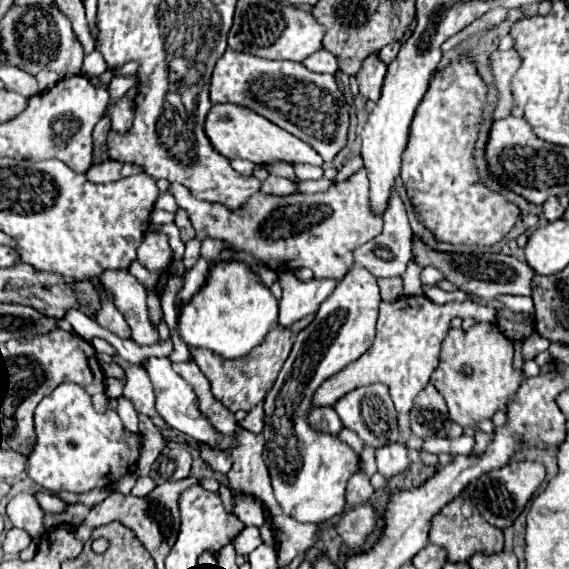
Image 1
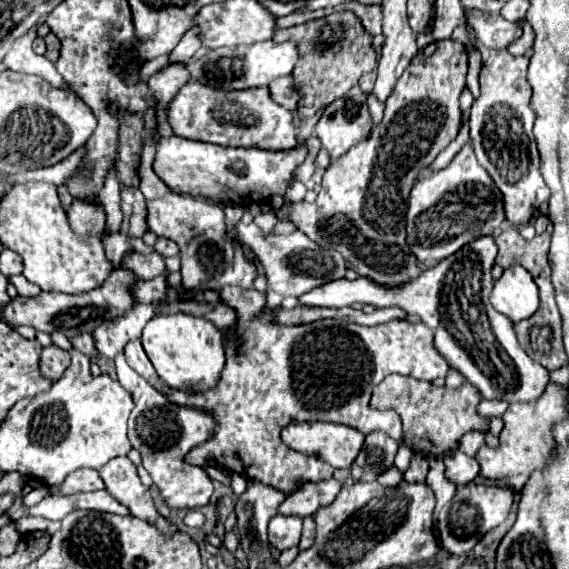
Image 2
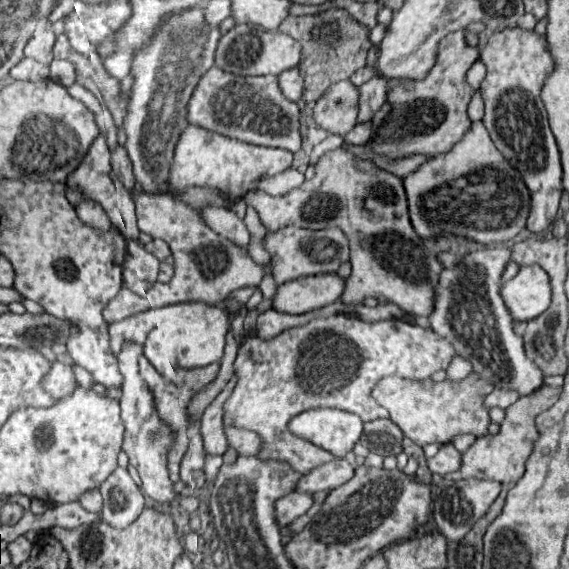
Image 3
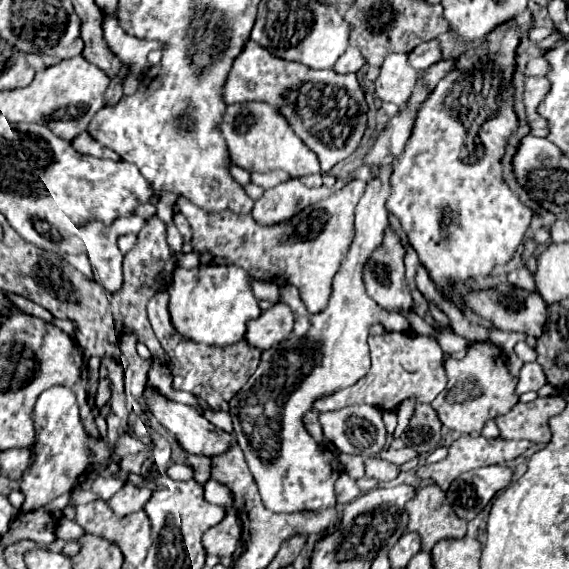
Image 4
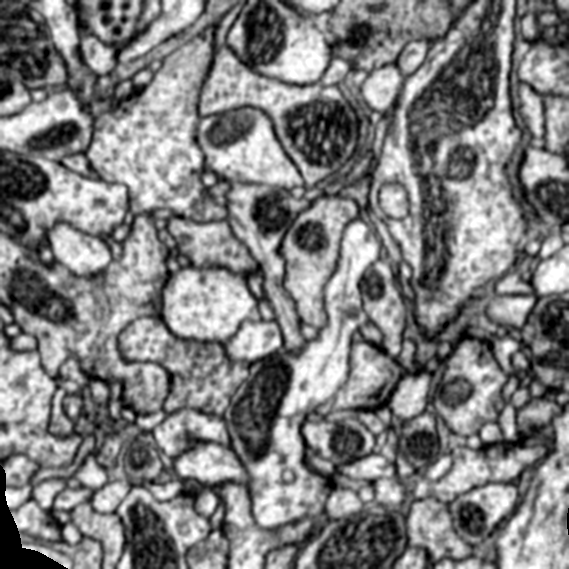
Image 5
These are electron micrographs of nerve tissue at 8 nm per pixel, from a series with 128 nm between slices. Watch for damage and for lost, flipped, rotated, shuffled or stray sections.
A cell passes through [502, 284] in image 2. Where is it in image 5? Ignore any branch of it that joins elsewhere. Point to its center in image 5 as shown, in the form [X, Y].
[557, 276]

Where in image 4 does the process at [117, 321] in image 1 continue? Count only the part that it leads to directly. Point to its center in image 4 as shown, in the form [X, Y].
[82, 264]

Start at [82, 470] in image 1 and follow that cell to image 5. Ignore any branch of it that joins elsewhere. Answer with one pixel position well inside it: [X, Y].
[11, 497]

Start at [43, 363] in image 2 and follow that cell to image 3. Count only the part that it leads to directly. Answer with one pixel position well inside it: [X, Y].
[60, 381]

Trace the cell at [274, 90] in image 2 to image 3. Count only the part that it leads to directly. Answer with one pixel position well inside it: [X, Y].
[290, 82]

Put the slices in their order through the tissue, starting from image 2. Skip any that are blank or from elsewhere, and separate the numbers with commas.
2, 3, 1, 4, 5

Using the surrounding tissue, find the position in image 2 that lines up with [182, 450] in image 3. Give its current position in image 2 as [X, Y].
[187, 439]

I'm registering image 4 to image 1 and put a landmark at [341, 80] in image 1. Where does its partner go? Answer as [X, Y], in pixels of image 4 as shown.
[353, 84]

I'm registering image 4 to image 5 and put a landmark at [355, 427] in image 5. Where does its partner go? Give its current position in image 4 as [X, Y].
[369, 416]

